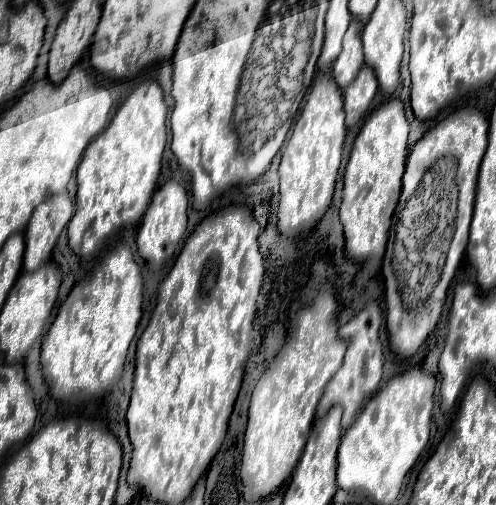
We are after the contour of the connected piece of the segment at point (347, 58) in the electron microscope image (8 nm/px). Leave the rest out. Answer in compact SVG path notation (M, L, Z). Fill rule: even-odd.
M352 18L350 26L344 34L342 52L340 52L338 60L332 66L334 80L340 88L346 88L350 84L350 80L354 80L354 76L358 74L358 68L364 64L360 34L362 34L362 24L358 22L358 18Z

